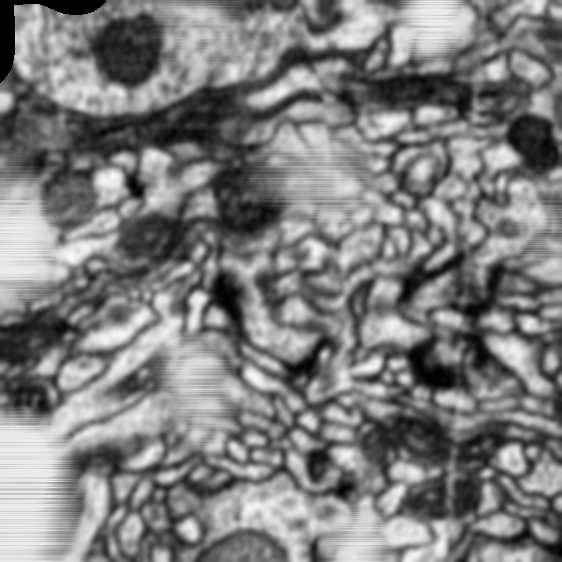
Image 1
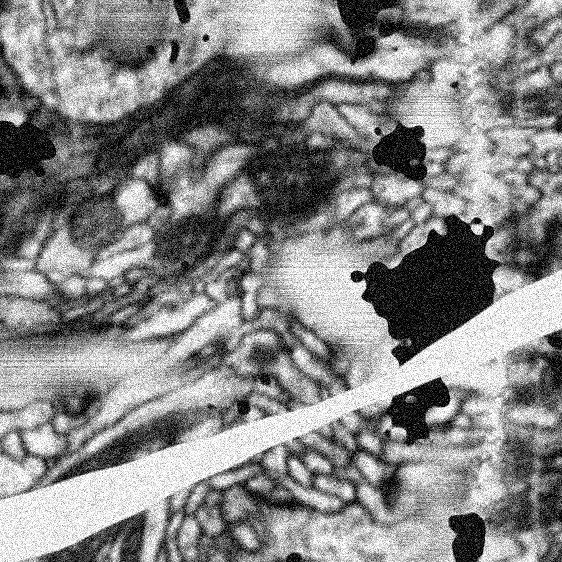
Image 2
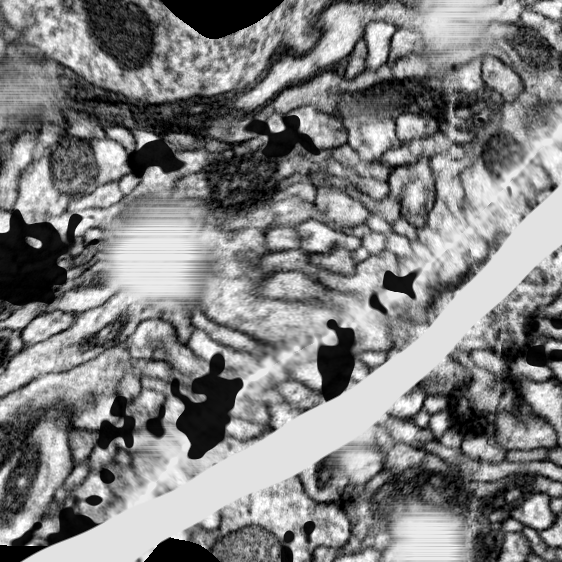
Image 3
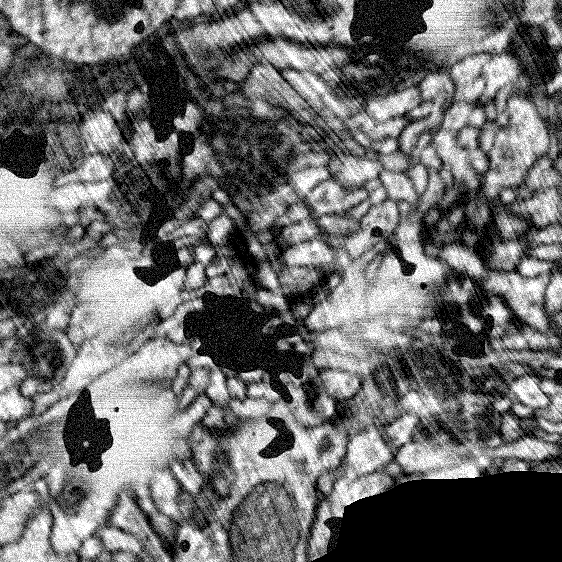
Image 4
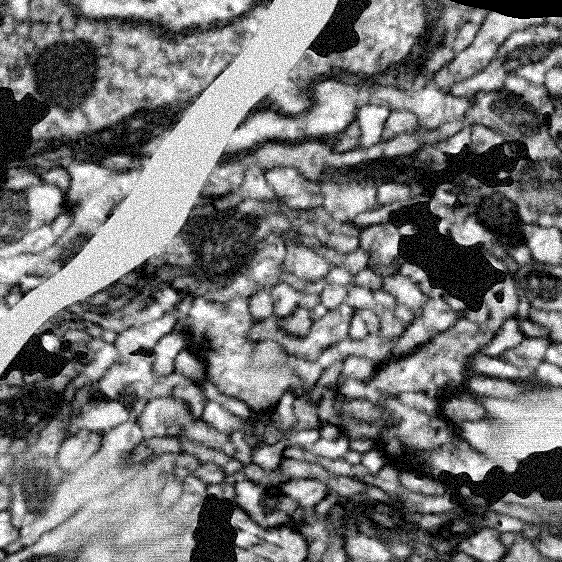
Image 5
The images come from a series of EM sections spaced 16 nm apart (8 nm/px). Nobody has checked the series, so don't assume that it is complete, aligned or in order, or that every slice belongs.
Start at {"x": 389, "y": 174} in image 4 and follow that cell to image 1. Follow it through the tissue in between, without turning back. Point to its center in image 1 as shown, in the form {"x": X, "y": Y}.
{"x": 388, "y": 214}

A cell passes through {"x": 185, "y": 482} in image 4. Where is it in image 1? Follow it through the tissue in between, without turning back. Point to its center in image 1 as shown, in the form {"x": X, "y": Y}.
{"x": 157, "y": 519}

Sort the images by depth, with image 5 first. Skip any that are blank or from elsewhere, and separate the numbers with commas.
5, 3, 1, 2, 4

